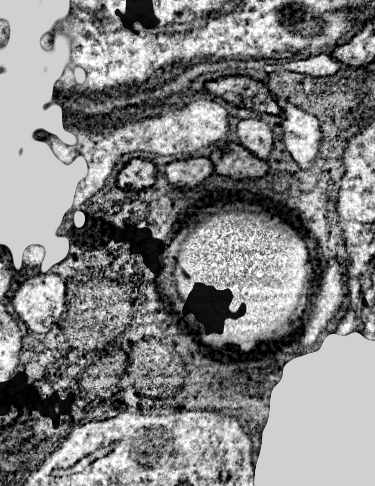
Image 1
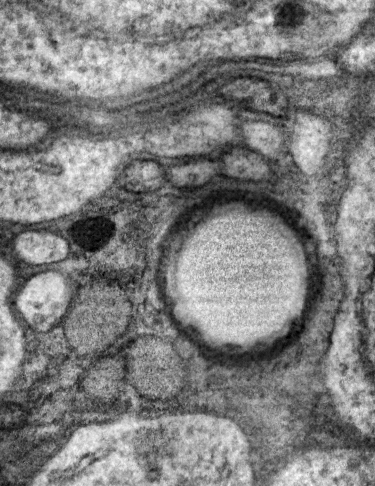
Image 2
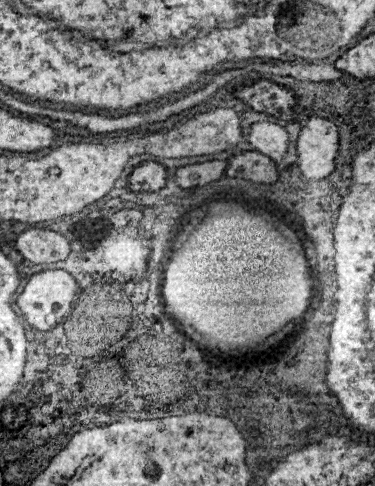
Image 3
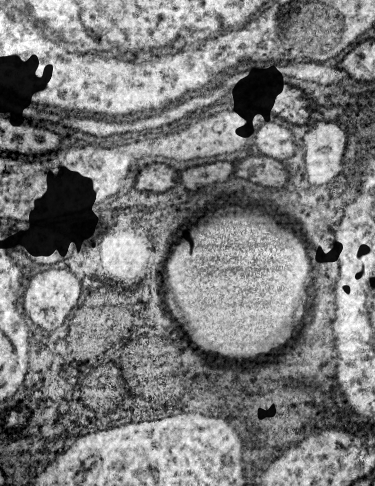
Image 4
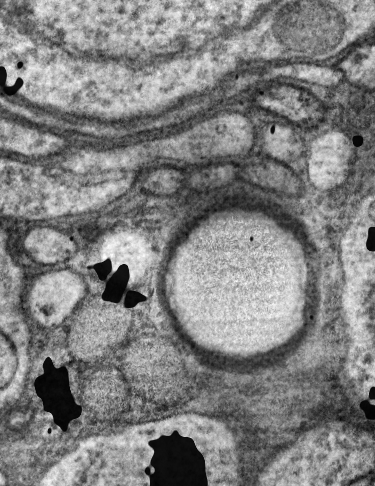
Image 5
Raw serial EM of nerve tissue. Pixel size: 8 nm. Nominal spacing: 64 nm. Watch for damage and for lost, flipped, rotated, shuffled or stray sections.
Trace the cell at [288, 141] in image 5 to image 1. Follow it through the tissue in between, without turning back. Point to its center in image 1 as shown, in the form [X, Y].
[257, 136]

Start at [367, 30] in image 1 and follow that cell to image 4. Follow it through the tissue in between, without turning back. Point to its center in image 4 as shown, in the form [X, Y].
[367, 63]

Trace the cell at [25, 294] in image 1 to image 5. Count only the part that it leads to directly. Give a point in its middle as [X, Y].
[55, 296]

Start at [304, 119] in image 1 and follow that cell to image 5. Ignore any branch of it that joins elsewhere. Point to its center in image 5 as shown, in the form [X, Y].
[330, 159]

